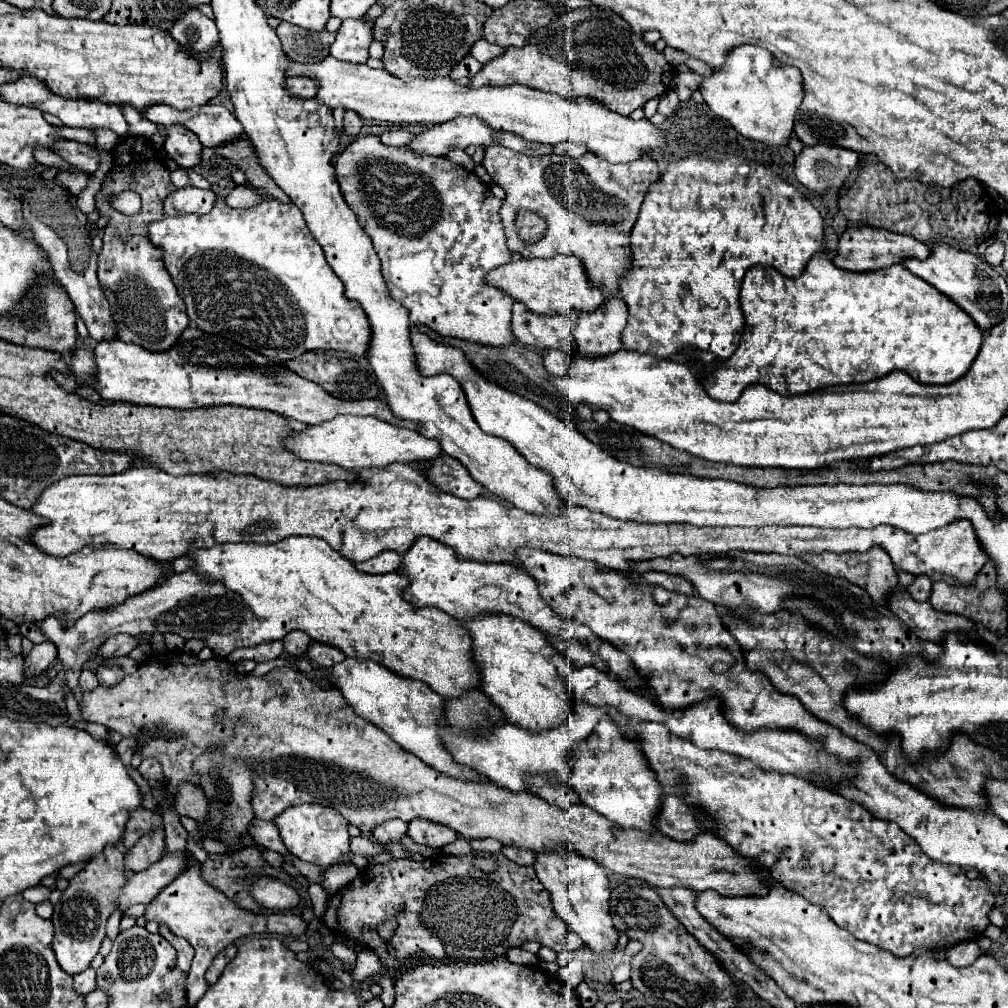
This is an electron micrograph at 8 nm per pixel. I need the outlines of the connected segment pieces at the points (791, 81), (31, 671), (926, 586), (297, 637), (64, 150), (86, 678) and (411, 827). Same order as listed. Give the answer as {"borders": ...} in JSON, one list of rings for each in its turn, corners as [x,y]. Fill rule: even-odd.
{"borders":[[[[742,46],[726,56],[722,72],[704,78],[700,92],[710,110],[728,120],[742,136],[770,146],[786,146],[792,136],[796,112],[804,98],[804,82],[798,68],[776,64],[774,56],[764,48]]],[[[42,642],[32,648],[32,652],[24,658],[26,676],[40,676],[48,664],[56,660],[56,646],[52,642]]],[[[916,576],[914,582],[910,586],[904,586],[902,590],[906,590],[916,602],[926,602],[930,598],[930,578],[928,576]]],[[[290,632],[288,636],[284,636],[284,650],[292,656],[292,658],[302,658],[306,654],[308,642],[310,638],[304,632]]],[[[58,140],[52,144],[52,150],[62,156],[70,166],[86,172],[86,174],[94,174],[98,168],[98,160],[100,160],[100,150],[92,148],[88,144],[78,144],[78,142],[70,142],[70,140]]],[[[84,670],[84,672],[80,674],[80,688],[82,688],[84,692],[92,692],[96,686],[98,686],[96,674],[90,672],[90,670]]],[[[412,820],[408,824],[406,836],[410,836],[418,844],[426,844],[432,848],[442,848],[456,840],[456,832],[452,828],[432,820]]]]}

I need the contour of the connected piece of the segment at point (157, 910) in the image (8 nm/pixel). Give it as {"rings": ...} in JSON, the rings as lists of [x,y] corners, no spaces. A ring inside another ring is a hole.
{"rings":[[[188,868],[188,872],[182,872],[172,884],[168,884],[148,904],[148,910],[146,910],[144,918],[146,920],[154,920],[158,924],[160,922],[168,924],[174,934],[186,938],[194,946],[196,956],[192,960],[192,968],[188,972],[188,986],[186,986],[186,998],[188,998],[190,1006],[194,1006],[204,996],[204,992],[208,990],[208,984],[204,980],[204,972],[212,964],[214,956],[220,950],[224,950],[228,944],[232,944],[234,940],[250,936],[250,934],[262,934],[262,932],[284,934],[284,936],[300,936],[300,934],[304,934],[308,930],[308,924],[296,914],[260,916],[260,914],[252,914],[252,912],[236,906],[234,900],[228,900],[222,892],[218,892],[212,886],[208,886],[200,878],[200,870],[198,868]]]}

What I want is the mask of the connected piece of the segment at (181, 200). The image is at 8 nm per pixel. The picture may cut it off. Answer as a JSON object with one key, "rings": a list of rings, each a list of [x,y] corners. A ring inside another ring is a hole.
{"rings":[[[180,188],[168,196],[164,202],[166,216],[178,214],[208,214],[216,202],[216,194],[212,190],[202,188]]]}

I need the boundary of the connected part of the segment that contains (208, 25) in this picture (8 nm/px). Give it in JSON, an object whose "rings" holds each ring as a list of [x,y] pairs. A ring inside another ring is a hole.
{"rings":[[[194,8],[188,10],[188,14],[172,26],[170,34],[190,54],[204,54],[218,44],[218,28],[214,20],[206,18]]]}

